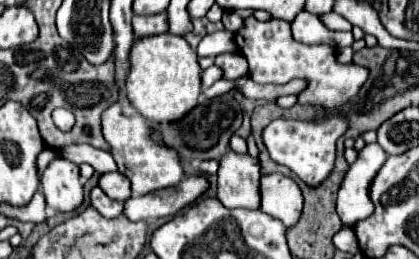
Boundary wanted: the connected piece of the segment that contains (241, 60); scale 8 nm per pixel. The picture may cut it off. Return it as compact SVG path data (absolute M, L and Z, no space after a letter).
M221 53L215 57L215 65L225 71L225 79L239 79L247 75L247 61L241 53Z

